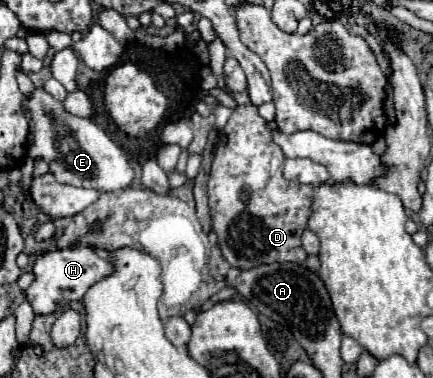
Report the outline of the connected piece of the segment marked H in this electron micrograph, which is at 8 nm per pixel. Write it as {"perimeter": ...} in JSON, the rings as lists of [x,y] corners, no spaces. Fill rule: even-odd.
{"perimeter":[[[81,244],[65,250],[51,250],[51,252],[39,254],[31,272],[35,280],[25,290],[25,300],[33,306],[35,314],[53,314],[65,308],[71,300],[81,300],[91,284],[99,282],[101,278],[113,272],[113,266],[107,260],[99,258],[91,246]]]}

